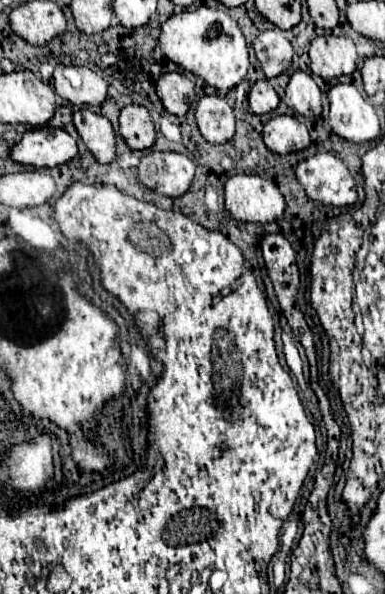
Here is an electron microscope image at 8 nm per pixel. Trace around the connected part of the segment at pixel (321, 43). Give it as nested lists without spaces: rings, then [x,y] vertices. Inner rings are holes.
[[[322,35],[310,45],[310,69],[314,75],[326,79],[338,79],[352,75],[358,67],[356,45],[350,37]]]

